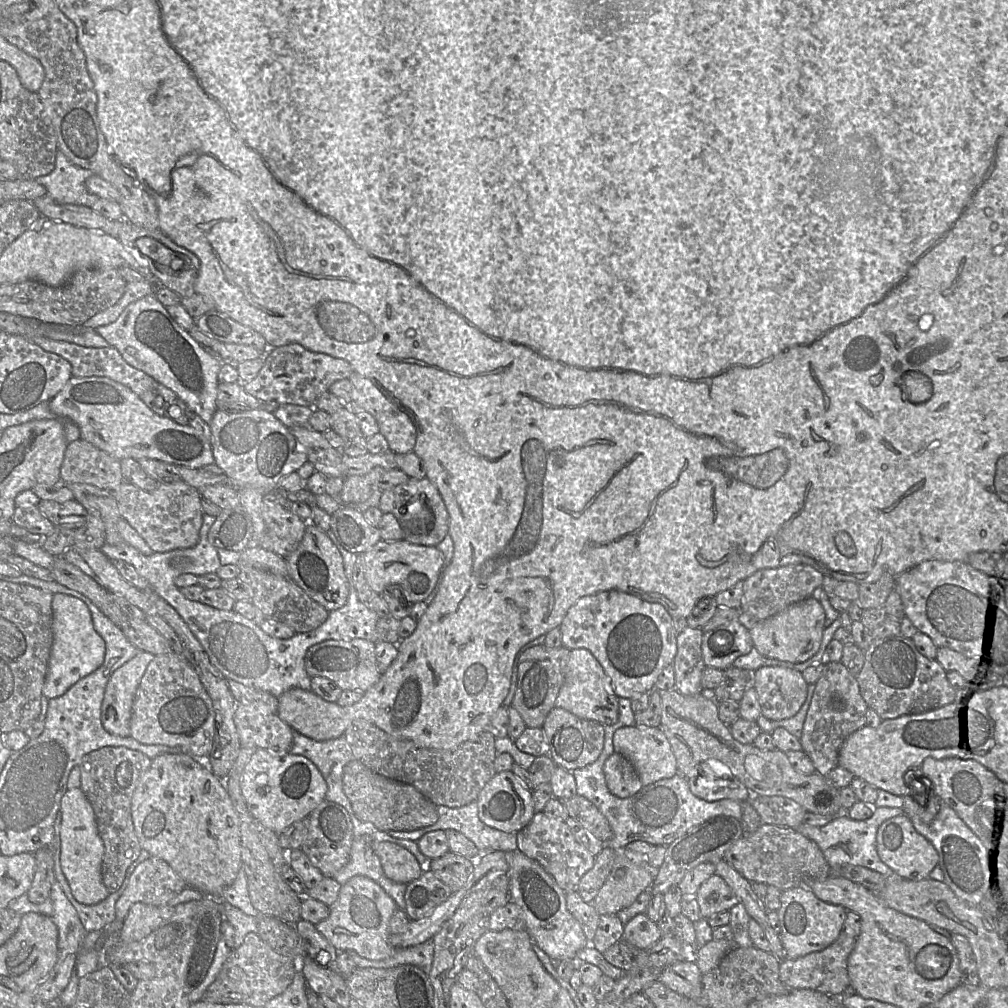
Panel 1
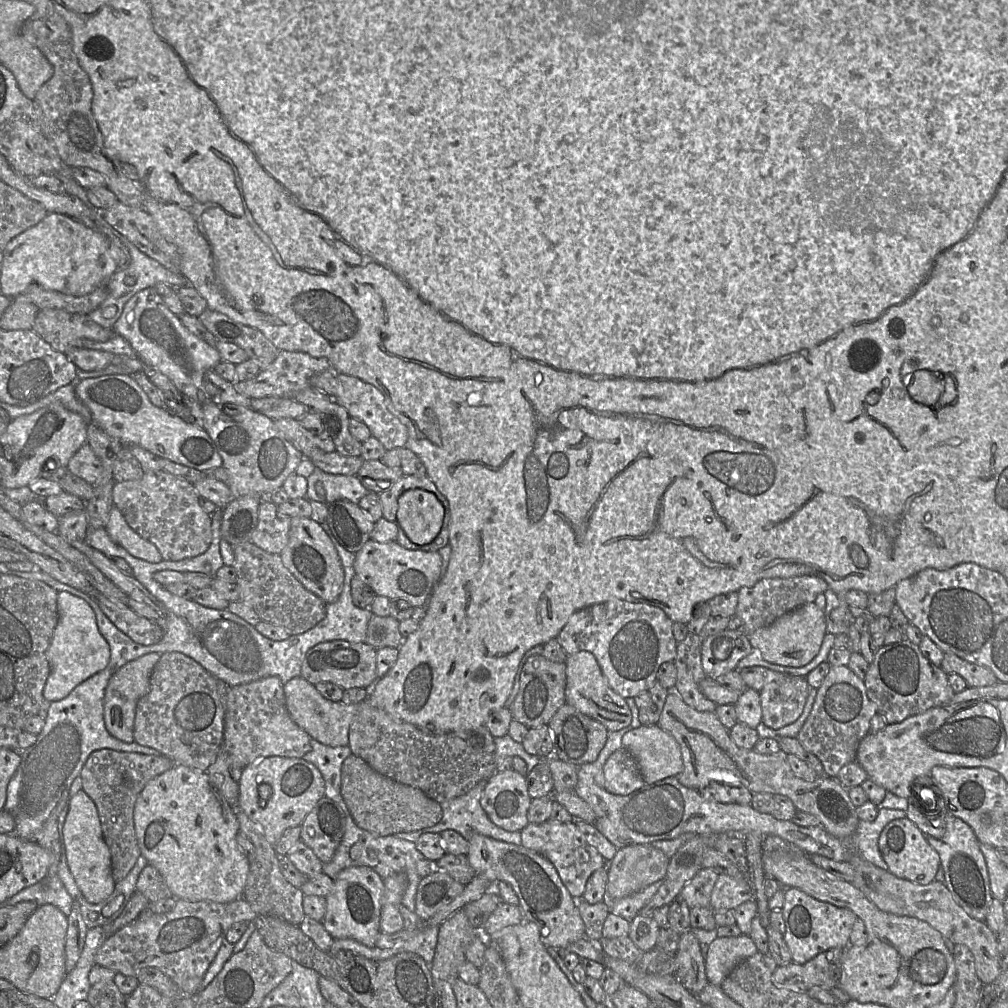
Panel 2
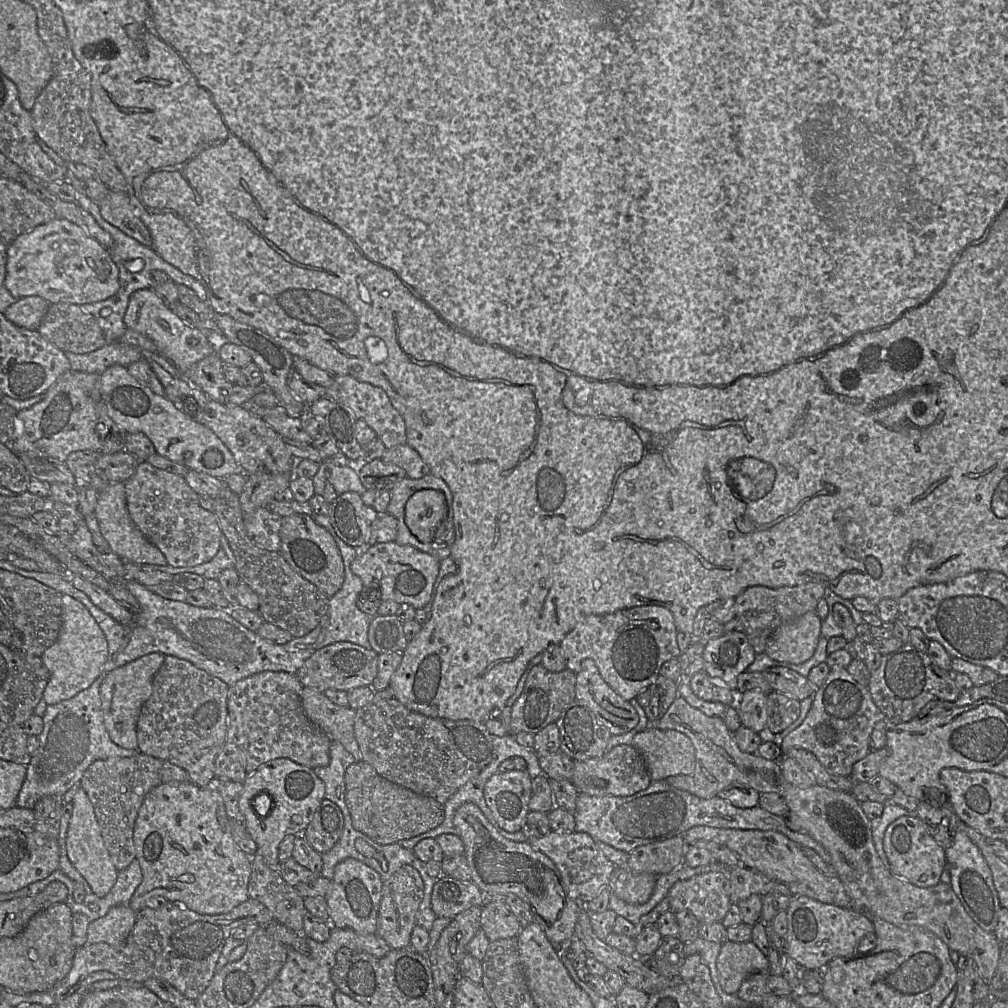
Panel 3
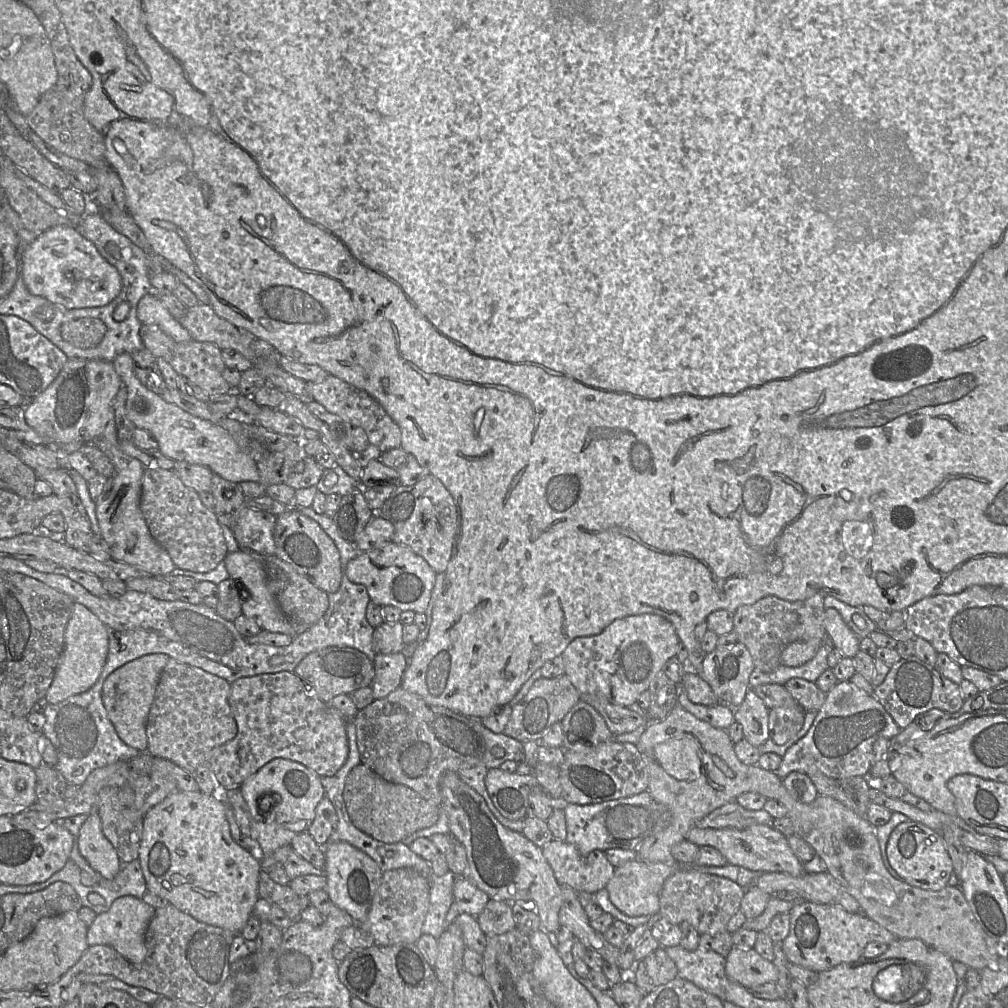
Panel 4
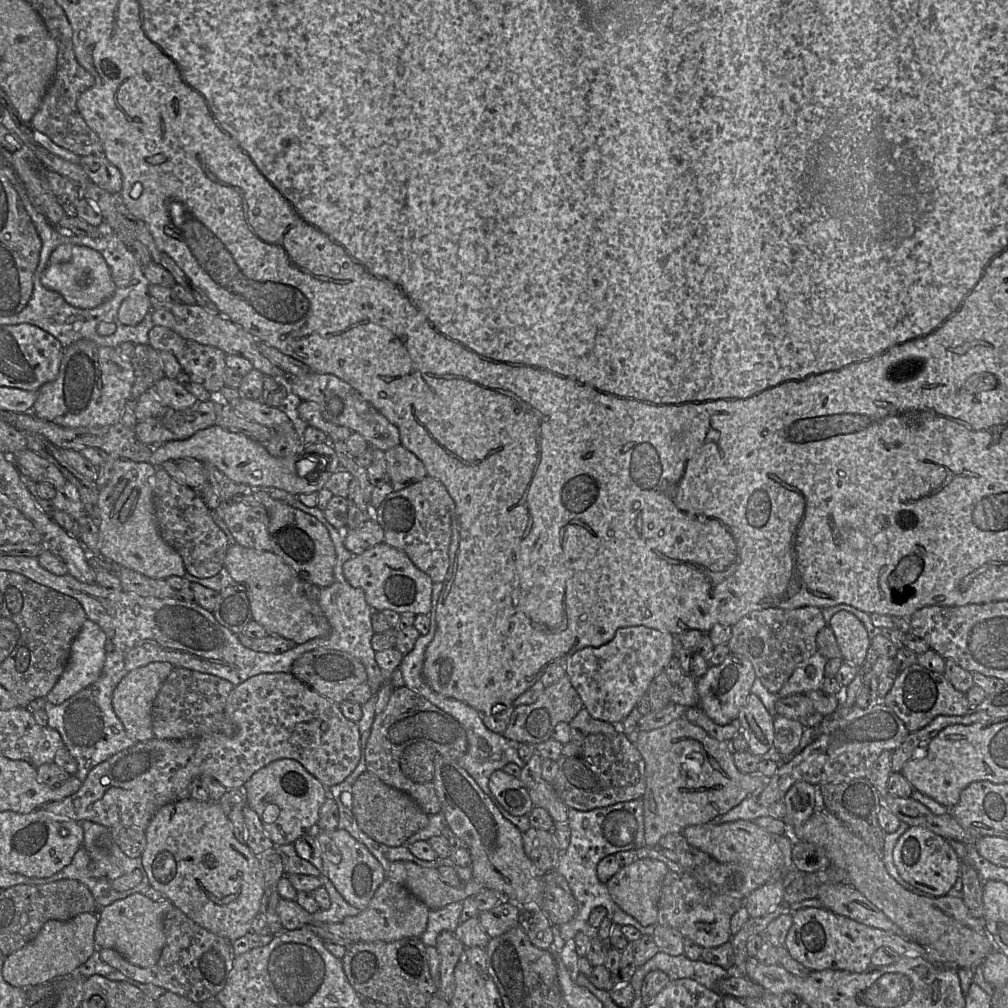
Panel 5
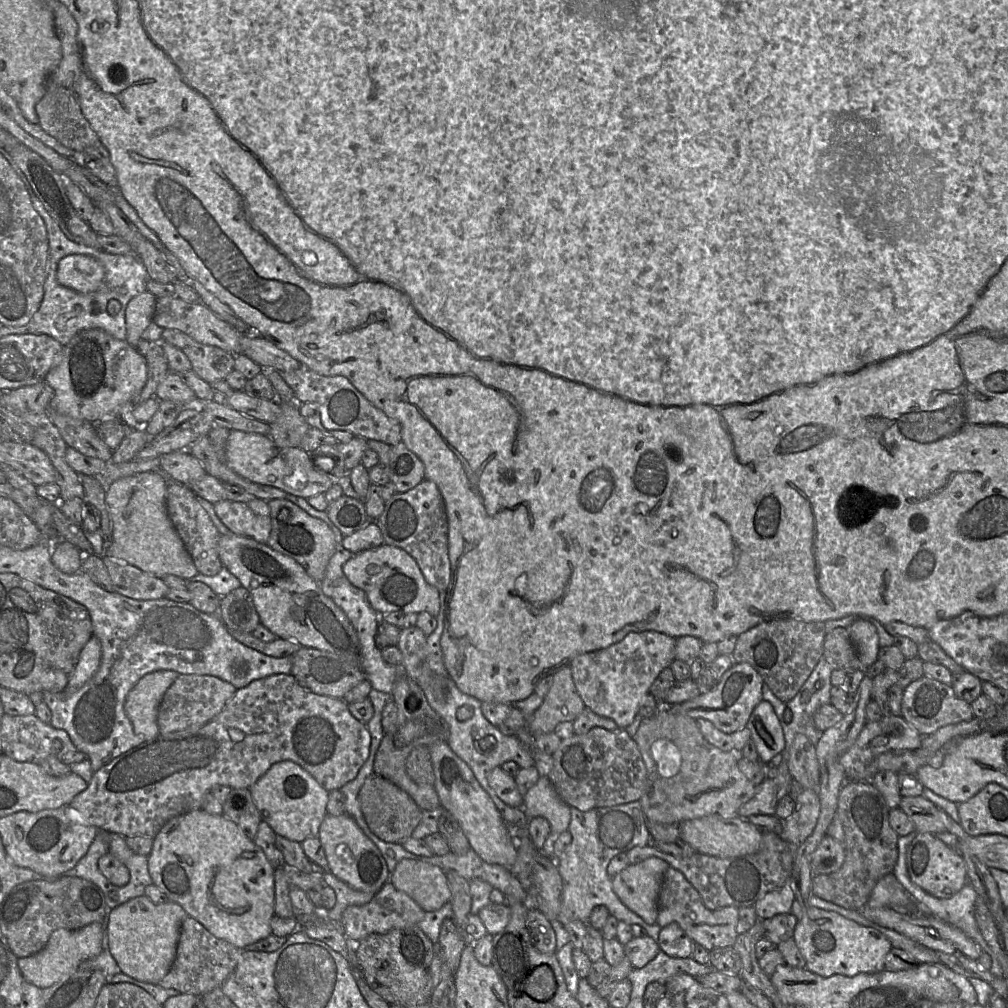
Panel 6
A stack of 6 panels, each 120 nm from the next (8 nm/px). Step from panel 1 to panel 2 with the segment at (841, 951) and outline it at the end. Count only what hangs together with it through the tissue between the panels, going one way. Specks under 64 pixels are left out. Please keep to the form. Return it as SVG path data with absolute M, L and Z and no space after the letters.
M833 948L816 955L804 964L778 966L772 982L781 988L807 992L813 986L830 990L838 986L839 968L845 948Z

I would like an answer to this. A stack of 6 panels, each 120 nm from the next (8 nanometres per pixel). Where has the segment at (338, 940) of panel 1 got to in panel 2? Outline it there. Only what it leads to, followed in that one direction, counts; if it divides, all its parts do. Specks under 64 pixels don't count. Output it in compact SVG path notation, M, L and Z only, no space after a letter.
M348 867L337 875L326 899L326 913L321 921L333 939L354 939L375 947L380 931L380 915L384 895L383 879L370 867Z

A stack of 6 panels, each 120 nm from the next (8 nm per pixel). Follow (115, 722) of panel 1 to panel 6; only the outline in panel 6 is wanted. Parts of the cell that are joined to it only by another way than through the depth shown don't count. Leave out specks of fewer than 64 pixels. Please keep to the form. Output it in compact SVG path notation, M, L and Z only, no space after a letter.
M157 670L144 675L129 691L124 709L136 735L145 741L160 734L157 716L160 703L167 689L179 673Z

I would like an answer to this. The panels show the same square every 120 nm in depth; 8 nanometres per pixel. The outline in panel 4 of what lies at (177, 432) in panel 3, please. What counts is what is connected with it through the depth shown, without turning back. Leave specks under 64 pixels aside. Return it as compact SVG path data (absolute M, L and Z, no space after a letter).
M131 353L119 354L113 365L127 390L125 408L128 419L136 428L146 429L154 435L158 449L164 456L174 461L205 466L221 478L237 484L243 481L260 483L256 461L238 446L228 431L166 402L141 383L134 373Z

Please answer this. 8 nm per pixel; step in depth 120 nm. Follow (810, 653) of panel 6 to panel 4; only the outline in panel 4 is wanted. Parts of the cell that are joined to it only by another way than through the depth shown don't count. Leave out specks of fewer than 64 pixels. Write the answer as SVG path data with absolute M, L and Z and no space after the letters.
M814 595L804 600L787 601L776 596L766 596L751 605L739 607L734 612L733 631L738 635L738 641L743 643L748 649L754 667L769 673L780 666L780 656L783 649L795 641L809 641L812 639L821 640L822 644L826 639L826 630L824 627L824 596Z

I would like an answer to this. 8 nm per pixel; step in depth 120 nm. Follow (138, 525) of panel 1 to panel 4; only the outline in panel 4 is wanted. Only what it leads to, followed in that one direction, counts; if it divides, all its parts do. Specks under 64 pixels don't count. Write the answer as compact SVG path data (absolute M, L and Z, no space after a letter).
M144 469L140 508L152 537L166 549L177 568L210 572L226 557L228 549L215 512L204 506L199 493L185 486L173 470Z

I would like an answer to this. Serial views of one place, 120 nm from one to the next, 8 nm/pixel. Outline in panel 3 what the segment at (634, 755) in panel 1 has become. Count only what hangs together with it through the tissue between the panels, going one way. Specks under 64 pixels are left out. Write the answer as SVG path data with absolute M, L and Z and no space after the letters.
M650 726L637 733L631 745L643 756L652 781L661 781L669 774L690 777L695 771L696 750L679 731Z

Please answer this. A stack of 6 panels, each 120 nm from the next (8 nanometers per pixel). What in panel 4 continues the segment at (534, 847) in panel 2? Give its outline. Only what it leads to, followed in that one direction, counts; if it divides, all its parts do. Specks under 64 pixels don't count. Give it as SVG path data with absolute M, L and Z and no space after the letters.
M553 839L541 850L559 885L568 886L578 894L604 889L615 870L603 851L593 850L584 856L566 840Z

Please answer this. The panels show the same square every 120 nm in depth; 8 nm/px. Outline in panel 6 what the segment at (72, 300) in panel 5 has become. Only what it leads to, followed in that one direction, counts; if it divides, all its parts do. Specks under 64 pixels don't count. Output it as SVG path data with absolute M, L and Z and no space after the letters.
M70 254L59 261L56 277L62 286L87 294L103 286L105 269L93 256Z

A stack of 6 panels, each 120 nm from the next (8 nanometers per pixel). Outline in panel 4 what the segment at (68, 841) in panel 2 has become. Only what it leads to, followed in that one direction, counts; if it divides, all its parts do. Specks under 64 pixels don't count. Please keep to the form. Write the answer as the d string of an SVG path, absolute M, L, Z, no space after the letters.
M97 810L89 814L81 826L78 848L91 868L103 878L111 880L119 873L120 858L102 830L101 818Z

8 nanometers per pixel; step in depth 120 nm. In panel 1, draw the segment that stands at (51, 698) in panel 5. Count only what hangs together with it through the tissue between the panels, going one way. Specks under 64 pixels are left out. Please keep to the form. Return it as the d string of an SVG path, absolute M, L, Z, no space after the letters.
M56 593L52 599L52 611L53 643L42 688L43 695L49 699L63 695L78 680L98 669L105 658L105 642L96 632L85 602L70 595Z

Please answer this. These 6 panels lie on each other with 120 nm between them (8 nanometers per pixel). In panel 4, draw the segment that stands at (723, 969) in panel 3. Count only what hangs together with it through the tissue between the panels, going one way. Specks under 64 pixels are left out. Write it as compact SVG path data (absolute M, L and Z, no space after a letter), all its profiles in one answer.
M734 945L725 960L727 977L747 989L777 982L778 971L775 965L759 955L754 948Z

